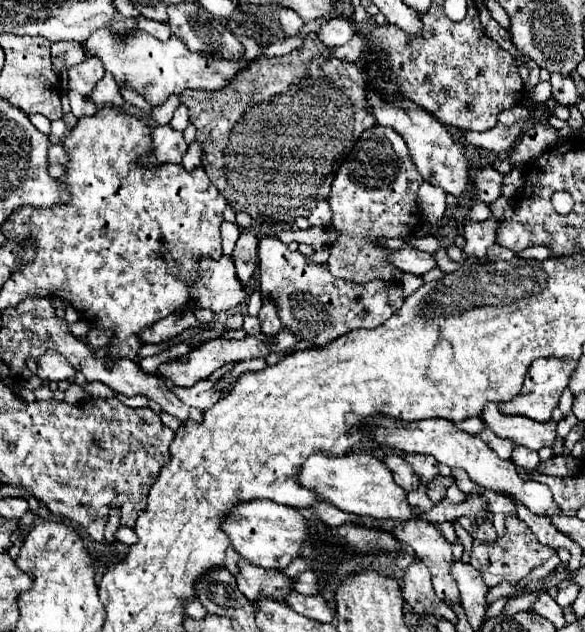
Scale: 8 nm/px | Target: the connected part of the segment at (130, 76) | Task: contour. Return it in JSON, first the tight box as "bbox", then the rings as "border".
{"bbox":[81,26,247,106],"border":[[[109,26],[93,32],[85,42],[81,42],[83,54],[97,54],[101,58],[107,72],[115,76],[119,86],[133,88],[141,92],[153,106],[163,104],[171,94],[181,94],[187,88],[193,90],[219,90],[225,86],[241,68],[247,66],[247,60],[221,60],[221,58],[205,58],[201,54],[189,52],[187,46],[171,36],[167,42],[145,34],[143,30],[135,30],[133,34],[121,36],[111,32]]]}

